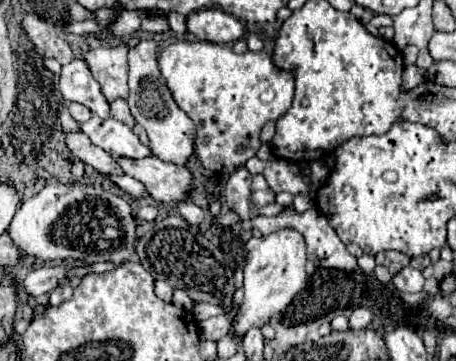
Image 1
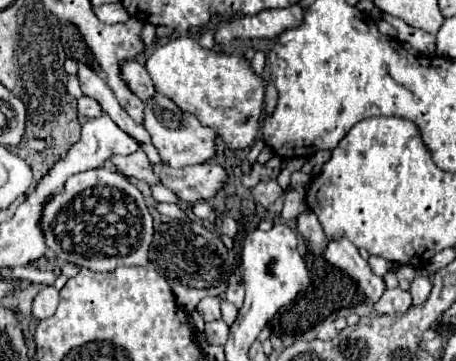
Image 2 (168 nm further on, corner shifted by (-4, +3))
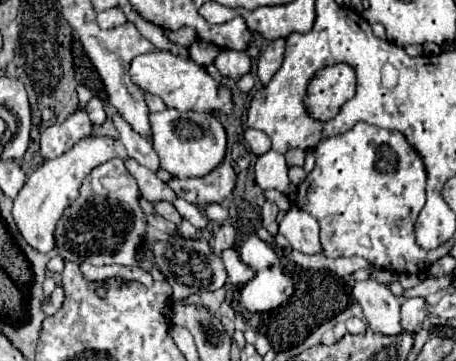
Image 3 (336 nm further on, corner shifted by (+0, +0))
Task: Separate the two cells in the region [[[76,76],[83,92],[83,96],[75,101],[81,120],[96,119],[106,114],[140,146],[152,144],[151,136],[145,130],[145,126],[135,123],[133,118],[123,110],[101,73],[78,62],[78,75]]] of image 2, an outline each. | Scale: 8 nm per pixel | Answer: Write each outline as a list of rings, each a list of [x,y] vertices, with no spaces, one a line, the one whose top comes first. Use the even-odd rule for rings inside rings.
[[[78,62],[78,75],[76,76],[78,81],[80,81],[83,96],[96,99],[103,108],[104,114],[111,117],[113,122],[124,133],[127,133],[128,137],[131,137],[140,146],[143,146],[143,144],[152,144],[151,136],[145,130],[145,126],[135,123],[133,118],[123,110],[123,107],[117,101],[117,97],[115,97],[109,85],[104,81],[101,73],[95,72],[88,65]]]
[[[80,97],[80,99],[75,101],[75,106],[81,120],[96,119],[104,115],[101,105],[99,105],[96,99],[92,99],[91,97]]]

